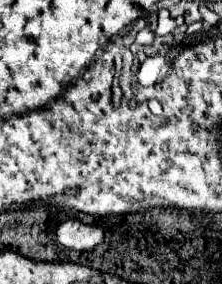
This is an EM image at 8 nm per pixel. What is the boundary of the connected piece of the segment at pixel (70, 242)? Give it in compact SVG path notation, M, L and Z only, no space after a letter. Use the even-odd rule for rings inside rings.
M71 218L59 224L57 240L71 250L93 250L97 244L103 242L103 228L95 224L83 224L81 220Z

